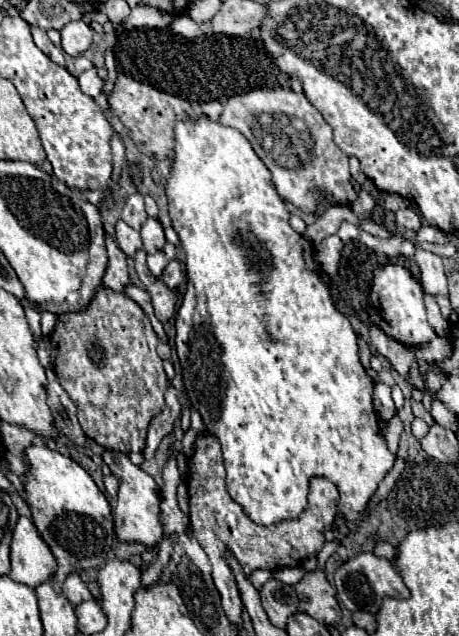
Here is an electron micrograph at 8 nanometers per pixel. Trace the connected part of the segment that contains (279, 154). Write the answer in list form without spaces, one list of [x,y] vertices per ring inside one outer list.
[[[279,87],[253,89],[241,95],[233,95],[227,99],[219,123],[241,131],[249,139],[259,159],[271,171],[277,193],[285,201],[291,201],[295,207],[303,209],[303,213],[315,215],[317,207],[325,201],[345,207],[357,201],[357,193],[351,185],[349,159],[335,145],[333,129],[309,103],[305,93],[295,93],[293,89]]]

